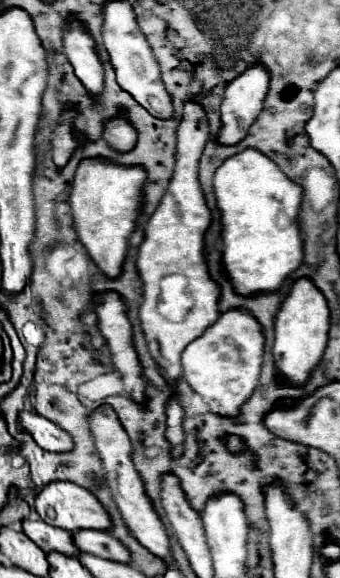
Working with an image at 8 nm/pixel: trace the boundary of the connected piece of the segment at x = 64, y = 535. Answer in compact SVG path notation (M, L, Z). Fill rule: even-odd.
M24 520L22 530L44 552L58 550L60 554L66 554L68 558L78 558L78 546L74 546L74 536L68 530L50 526L44 520Z

